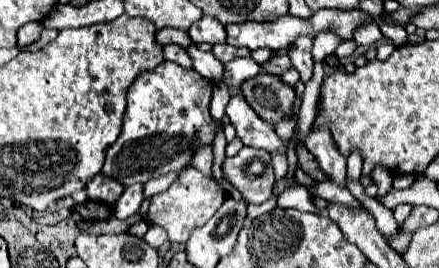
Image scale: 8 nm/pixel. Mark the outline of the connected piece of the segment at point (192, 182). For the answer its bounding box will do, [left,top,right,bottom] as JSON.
[148,166,226,244]

